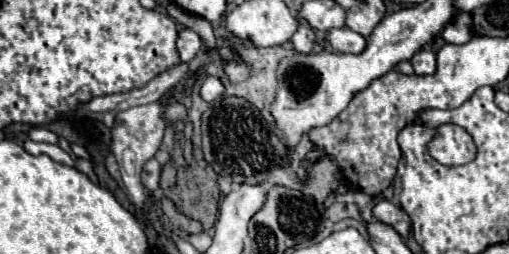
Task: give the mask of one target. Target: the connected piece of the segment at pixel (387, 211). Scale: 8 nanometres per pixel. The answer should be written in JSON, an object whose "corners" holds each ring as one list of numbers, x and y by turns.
{"corners":[[381,200,375,204,373,208,373,216,389,226,393,226,397,230,397,234,401,238,407,238,409,236,409,230,411,230,411,222,409,222,409,216,405,210,397,208,395,204,387,202,387,200]]}

